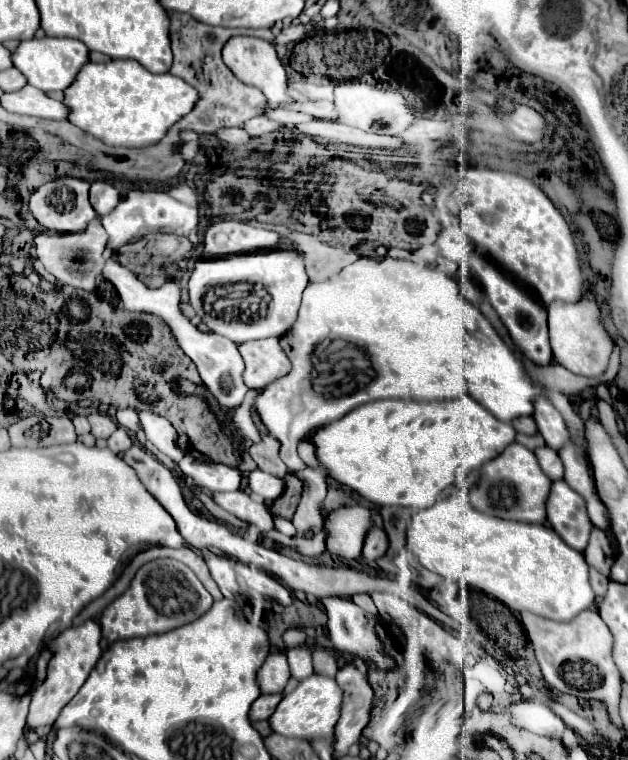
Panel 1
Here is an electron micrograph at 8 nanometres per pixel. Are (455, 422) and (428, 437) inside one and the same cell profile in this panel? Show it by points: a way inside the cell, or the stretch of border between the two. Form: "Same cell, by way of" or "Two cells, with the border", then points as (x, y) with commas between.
Same cell, by way of (436, 431)

